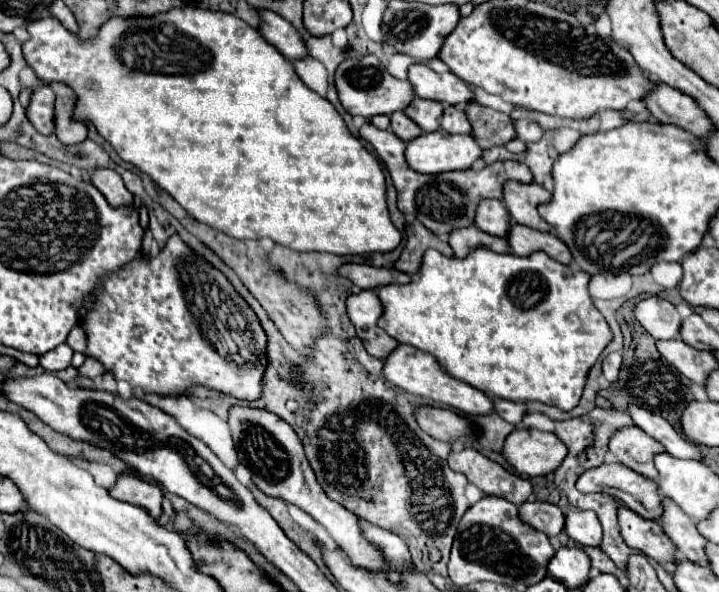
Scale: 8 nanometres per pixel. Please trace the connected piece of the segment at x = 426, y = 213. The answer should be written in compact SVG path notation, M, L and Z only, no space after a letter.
M365 123L359 129L361 139L365 139L377 153L377 157L383 161L387 167L393 185L397 189L397 205L399 211L411 219L419 219L423 225L433 229L439 237L447 237L453 229L473 225L475 217L475 207L477 201L483 197L493 197L501 199L501 185L507 179L519 179L519 181L531 181L531 171L525 163L519 161L497 161L491 165L483 165L477 171L449 171L449 173L439 173L439 175L421 175L405 163L403 147L405 143L395 137L391 131L381 131L373 123Z

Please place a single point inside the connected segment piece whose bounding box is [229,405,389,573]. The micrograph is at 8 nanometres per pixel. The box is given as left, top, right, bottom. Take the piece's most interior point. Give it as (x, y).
(265, 445)

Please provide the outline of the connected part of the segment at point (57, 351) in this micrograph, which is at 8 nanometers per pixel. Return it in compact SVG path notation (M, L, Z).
M63 343L59 347L55 347L53 351L45 353L39 357L39 365L47 371L57 371L57 369L67 369L71 365L71 357L73 357L73 349Z

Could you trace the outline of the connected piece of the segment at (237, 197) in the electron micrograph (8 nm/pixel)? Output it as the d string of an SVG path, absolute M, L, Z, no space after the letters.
M173 7L165 13L155 13L151 17L111 17L107 19L95 37L79 39L75 33L65 29L55 17L43 17L27 25L29 39L23 43L23 57L27 65L43 83L65 83L75 89L77 101L73 107L75 121L91 121L97 133L113 145L117 155L147 173L155 185L167 191L185 211L189 211L197 221L223 231L237 239L259 239L269 237L275 243L289 247L293 251L327 251L335 255L365 255L365 253L387 253L395 249L401 241L401 233L393 227L385 201L385 177L379 161L361 145L357 137L349 133L341 115L335 111L331 101L309 89L295 73L293 65L269 45L257 29L245 25L245 21L203 7Z

